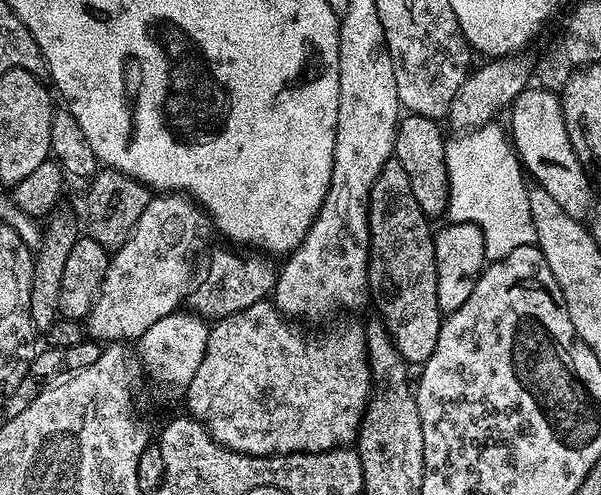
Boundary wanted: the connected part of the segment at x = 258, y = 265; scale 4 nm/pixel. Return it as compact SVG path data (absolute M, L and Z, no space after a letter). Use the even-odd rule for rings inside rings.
M257 249L230 250L234 251L218 251L211 257L210 272L195 282L188 296L189 310L207 321L223 319L248 309L248 305L269 300L278 280L279 268L269 254Z

